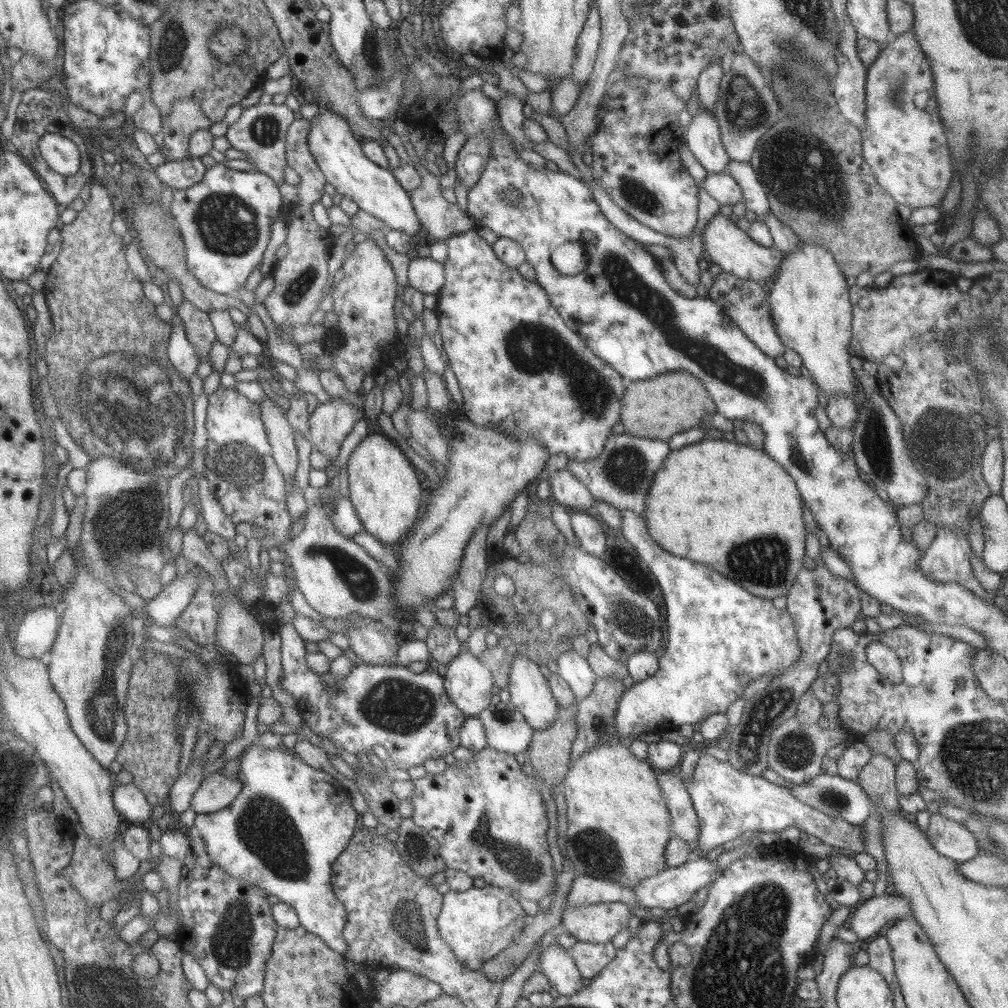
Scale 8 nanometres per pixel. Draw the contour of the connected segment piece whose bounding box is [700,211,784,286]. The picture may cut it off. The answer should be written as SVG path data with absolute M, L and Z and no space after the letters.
M719 211L713 215L713 219L707 222L700 235L704 250L710 256L713 264L720 266L723 272L743 280L755 280L767 286L784 259L784 254L774 246L767 248L753 242L743 230L740 230L727 216L721 215Z

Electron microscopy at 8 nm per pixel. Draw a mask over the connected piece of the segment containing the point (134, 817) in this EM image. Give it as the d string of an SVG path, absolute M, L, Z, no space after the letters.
M113 777L112 799L121 818L128 820L130 823L145 826L149 824L151 806L146 801L144 794L132 782L115 784L115 778Z

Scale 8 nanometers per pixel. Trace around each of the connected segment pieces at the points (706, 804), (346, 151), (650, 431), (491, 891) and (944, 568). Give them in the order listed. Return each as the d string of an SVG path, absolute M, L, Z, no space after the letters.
M700 754L693 768L691 779L683 782L697 815L698 833L692 857L705 857L706 852L745 833L754 832L777 832L779 833L787 826L796 826L801 832L809 836L816 836L821 843L835 848L846 848L851 852L864 851L863 825L852 825L842 818L827 816L802 802L799 802L785 787L773 784L761 776L751 776L733 768L727 761L719 762L708 754Z
M322 108L313 118L307 134L307 147L326 182L342 197L352 200L359 209L368 212L373 218L382 220L385 230L399 230L417 237L420 244L429 243L420 228L408 193L400 188L391 171L377 167L377 164L368 160L360 146L361 140L351 134L349 124L339 114Z
M674 371L655 376L651 380L627 382L625 396L621 400L621 422L625 424L625 430L629 430L629 434L651 436L665 442L669 436L672 437L679 430L699 426L703 416L706 421L715 412L716 406L710 394L699 380L695 380L687 372Z
M486 885L463 892L449 890L442 894L442 907L436 923L441 938L457 960L471 970L480 970L482 962L500 953L524 927L525 911L508 890Z
M939 528L931 544L919 557L917 568L933 583L956 583L979 598L993 602L995 592L985 592L973 577L969 565L969 545L967 539L957 538L952 530Z

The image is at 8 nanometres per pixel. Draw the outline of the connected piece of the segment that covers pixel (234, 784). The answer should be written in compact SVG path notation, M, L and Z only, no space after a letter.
M215 771L201 779L190 800L190 809L197 816L221 811L233 802L240 791L240 782L236 775L229 776L232 777L225 777L220 771Z

